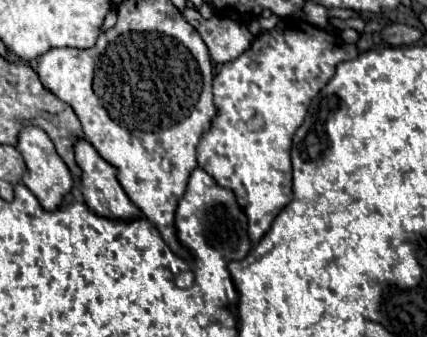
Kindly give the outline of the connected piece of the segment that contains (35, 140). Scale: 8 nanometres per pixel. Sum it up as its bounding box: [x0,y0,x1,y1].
[17,127,75,211]

